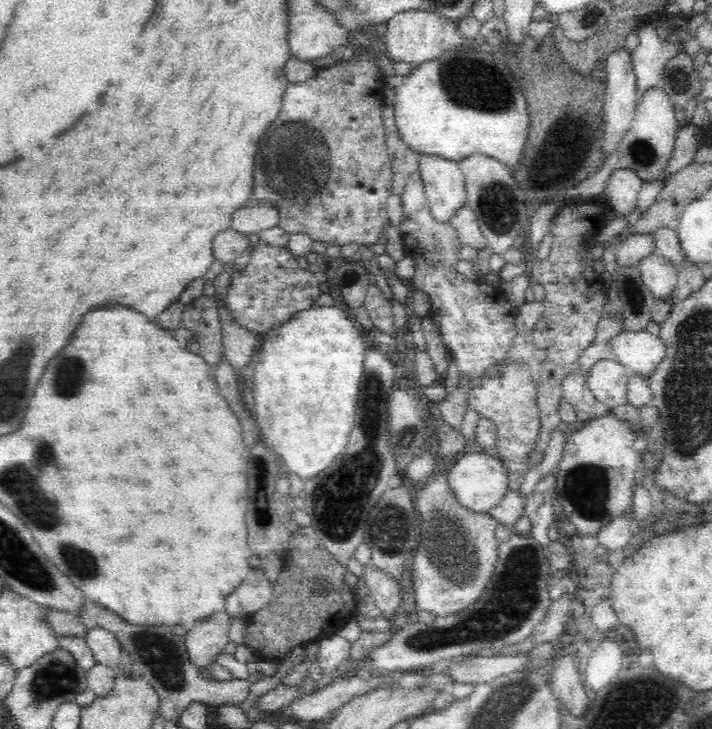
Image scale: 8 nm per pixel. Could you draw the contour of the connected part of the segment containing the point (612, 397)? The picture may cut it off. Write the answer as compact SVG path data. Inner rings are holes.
M613 358L597 360L583 375L600 410L611 410L624 404L624 387L628 372Z

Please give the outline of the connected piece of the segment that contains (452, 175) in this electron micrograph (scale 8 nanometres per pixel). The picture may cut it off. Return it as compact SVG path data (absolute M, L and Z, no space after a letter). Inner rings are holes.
M420 156L419 169L426 185L430 216L436 224L452 223L457 212L468 205L466 181L455 161Z

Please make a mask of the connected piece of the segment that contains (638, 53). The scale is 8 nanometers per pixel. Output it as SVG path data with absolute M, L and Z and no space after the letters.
M652 25L639 29L639 44L629 56L629 65L634 76L634 94L639 101L644 92L660 86L665 61L681 51L676 43L661 48Z

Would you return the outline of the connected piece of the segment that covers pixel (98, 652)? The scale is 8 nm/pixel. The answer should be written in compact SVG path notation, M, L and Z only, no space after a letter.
M98 626L88 627L83 639L96 664L117 668L119 661L117 638L110 630Z

